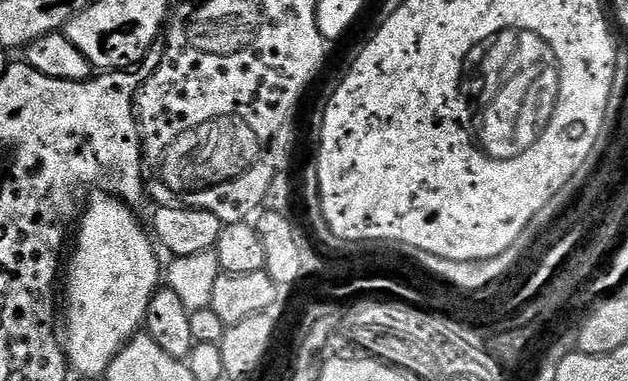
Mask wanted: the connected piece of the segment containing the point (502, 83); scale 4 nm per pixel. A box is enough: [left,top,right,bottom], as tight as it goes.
[459,27,563,163]

